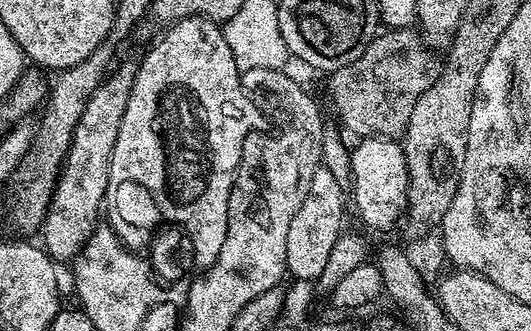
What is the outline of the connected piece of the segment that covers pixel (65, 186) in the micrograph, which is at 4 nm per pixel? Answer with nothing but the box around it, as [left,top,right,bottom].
[39,64,138,262]

